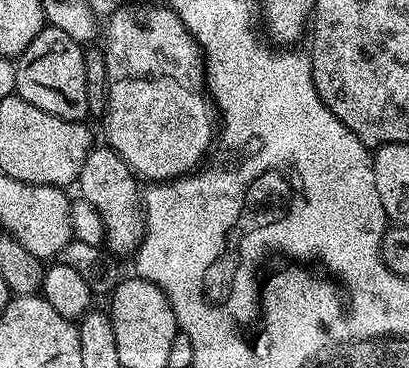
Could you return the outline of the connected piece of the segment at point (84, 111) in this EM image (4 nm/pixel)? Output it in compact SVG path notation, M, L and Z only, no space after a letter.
M51 26L42 27L41 31L27 45L27 49L16 60L17 65L17 89L16 94L23 97L23 101L31 101L31 105L43 109L43 113L51 113L55 117L64 119L84 120L89 115L87 105L87 73L85 72L85 51L82 44L76 43L63 29L55 29Z

